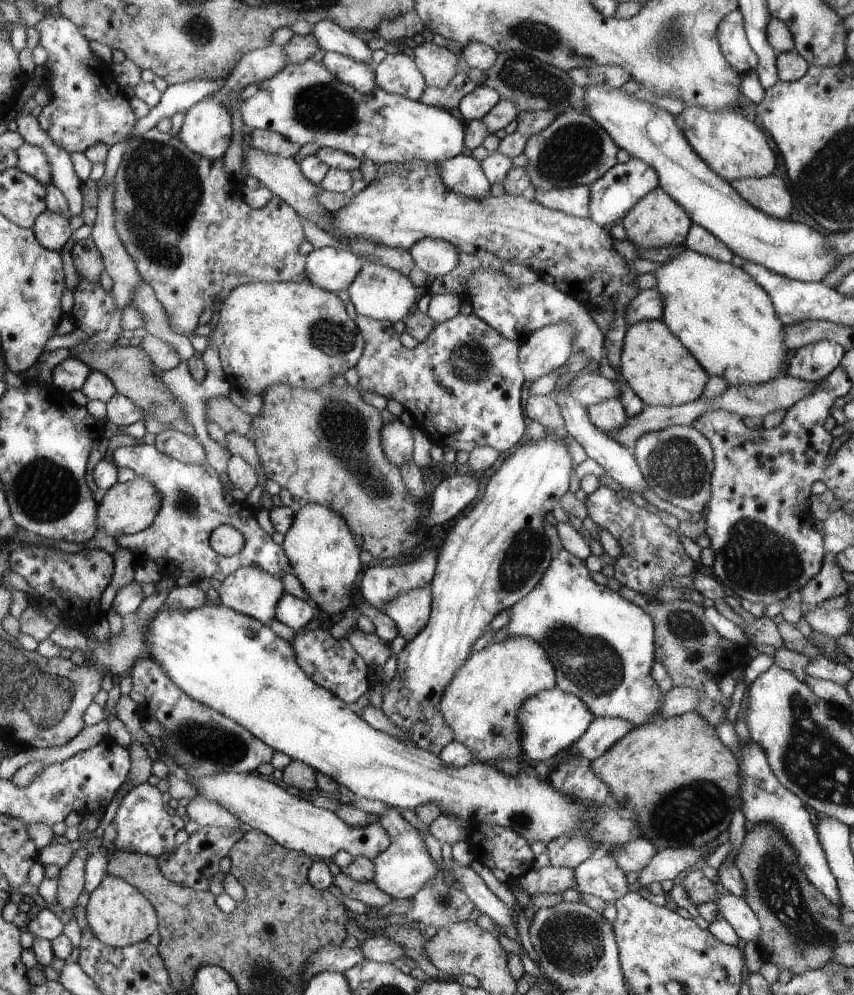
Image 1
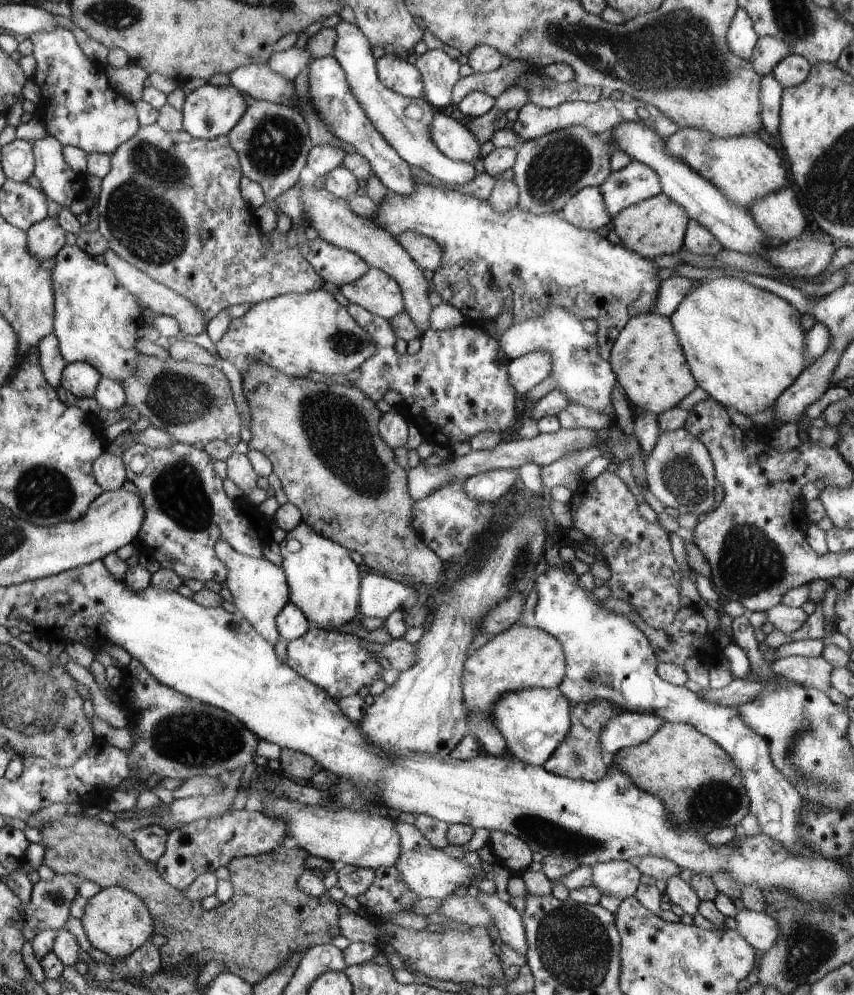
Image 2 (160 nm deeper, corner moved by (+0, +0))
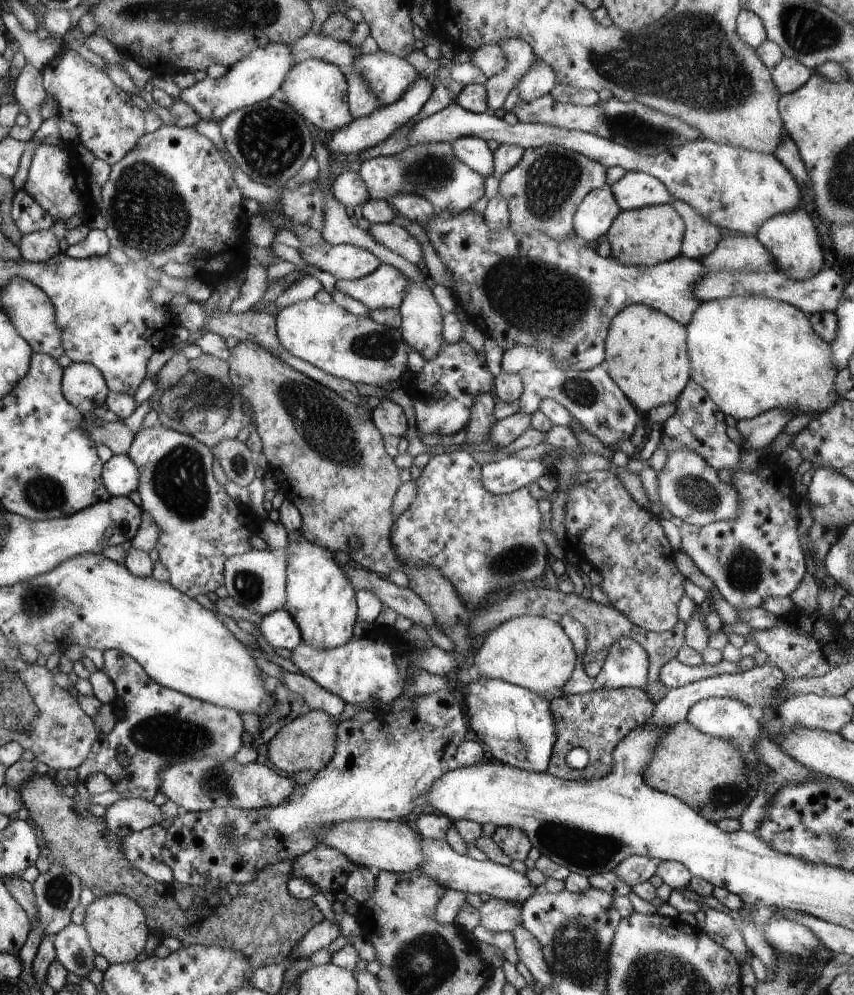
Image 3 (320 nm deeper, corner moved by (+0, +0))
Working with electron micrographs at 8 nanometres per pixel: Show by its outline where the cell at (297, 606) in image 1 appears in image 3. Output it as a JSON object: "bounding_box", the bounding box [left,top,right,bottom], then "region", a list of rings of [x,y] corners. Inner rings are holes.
{"bounding_box":[260,610,303,650],"region":[[[280,610],[268,614],[260,622],[260,632],[271,647],[295,650],[303,642],[302,630],[296,623],[294,616],[286,611]]]}

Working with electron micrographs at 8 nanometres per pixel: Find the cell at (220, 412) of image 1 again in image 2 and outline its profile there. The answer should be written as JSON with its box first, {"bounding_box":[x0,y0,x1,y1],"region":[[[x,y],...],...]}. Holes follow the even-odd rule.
{"bounding_box":[122,354,243,448],"region":[[[141,354],[135,376],[128,377],[122,386],[127,396],[127,404],[135,407],[140,415],[149,418],[152,427],[168,431],[178,442],[187,445],[202,442],[205,446],[216,438],[227,442],[233,448],[240,442],[240,427],[243,424],[230,388],[230,381],[224,371],[216,367],[199,365],[186,359],[160,360]]]}

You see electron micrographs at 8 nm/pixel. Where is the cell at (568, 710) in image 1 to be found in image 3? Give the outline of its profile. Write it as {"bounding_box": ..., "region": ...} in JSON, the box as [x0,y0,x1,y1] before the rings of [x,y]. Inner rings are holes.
{"bounding_box":[464,675,556,772],"region":[[[474,675],[464,706],[469,706],[473,736],[488,746],[493,760],[531,772],[546,772],[556,743],[556,718],[550,700],[538,692],[494,678]]]}

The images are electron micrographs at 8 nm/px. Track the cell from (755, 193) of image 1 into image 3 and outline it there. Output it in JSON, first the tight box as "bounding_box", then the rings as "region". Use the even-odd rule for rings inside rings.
{"bounding_box":[755,208,825,280],"region":[[[801,208],[790,210],[784,214],[776,214],[760,226],[755,238],[776,258],[778,271],[794,280],[808,280],[821,272],[822,264],[825,265],[824,252],[820,246],[816,228],[810,216]]]}

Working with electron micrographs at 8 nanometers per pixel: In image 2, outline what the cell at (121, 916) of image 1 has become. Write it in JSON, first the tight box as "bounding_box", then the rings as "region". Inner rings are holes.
{"bounding_box":[81,887,154,959],"region":[[[108,887],[88,895],[84,916],[81,918],[90,944],[113,959],[130,956],[154,935],[154,918],[146,903],[124,887]]]}

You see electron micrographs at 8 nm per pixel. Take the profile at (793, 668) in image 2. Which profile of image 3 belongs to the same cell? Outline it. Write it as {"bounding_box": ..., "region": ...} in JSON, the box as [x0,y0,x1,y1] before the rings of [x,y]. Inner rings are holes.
{"bounding_box":[659,658,743,689],"region":[[[674,658],[674,660],[664,664],[660,670],[659,680],[667,688],[674,689],[705,678],[714,678],[714,676],[720,676],[720,674],[734,675],[740,674],[740,672],[743,672],[743,670],[737,663],[726,660],[716,664],[703,663],[697,667],[690,667],[681,664],[677,658]]]}

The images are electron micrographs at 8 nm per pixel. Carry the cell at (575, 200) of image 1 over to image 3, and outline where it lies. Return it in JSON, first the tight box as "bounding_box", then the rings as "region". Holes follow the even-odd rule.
{"bounding_box":[573,185,620,243],"region":[[[610,185],[592,190],[576,208],[573,219],[575,236],[584,243],[598,240],[608,233],[614,218],[620,212]]]}

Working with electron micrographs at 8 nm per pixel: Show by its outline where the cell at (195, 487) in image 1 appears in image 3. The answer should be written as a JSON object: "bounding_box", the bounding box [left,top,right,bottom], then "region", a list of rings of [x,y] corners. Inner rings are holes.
{"bounding_box":[127,426,262,598],"region":[[[166,426],[156,428],[140,428],[134,436],[132,446],[128,448],[127,456],[138,468],[140,484],[137,492],[142,499],[141,507],[146,516],[154,520],[160,528],[160,536],[155,547],[160,553],[159,563],[162,563],[169,573],[168,583],[176,590],[196,598],[200,594],[212,594],[223,585],[224,563],[230,556],[243,554],[250,550],[248,538],[252,534],[262,532],[260,517],[252,508],[240,506],[234,502],[216,482],[212,472],[212,450],[200,443],[191,435],[170,430]]]}

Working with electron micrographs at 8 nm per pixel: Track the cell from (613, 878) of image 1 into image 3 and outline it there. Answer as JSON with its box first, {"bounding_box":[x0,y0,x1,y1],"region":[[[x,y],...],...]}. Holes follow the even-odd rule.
{"bounding_box":[612,856,660,888],"region":[[[630,856],[623,862],[620,862],[612,872],[614,876],[628,884],[630,888],[648,881],[656,875],[656,868],[660,866],[658,858],[648,858],[648,856]]]}

